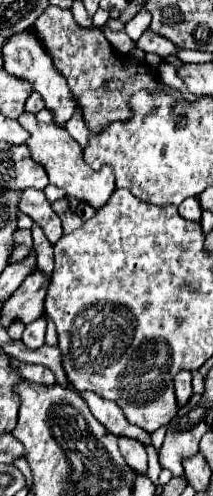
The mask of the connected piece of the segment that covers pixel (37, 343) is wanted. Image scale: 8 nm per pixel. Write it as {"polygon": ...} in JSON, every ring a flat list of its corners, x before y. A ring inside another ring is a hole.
{"polygon":[[39,317,37,321,33,321,33,323,29,323,27,327,25,327,25,331,23,331,23,343,27,345,27,347,31,347,31,349,37,349,37,347,41,347,45,341,45,329,47,329,47,319,45,317]]}

